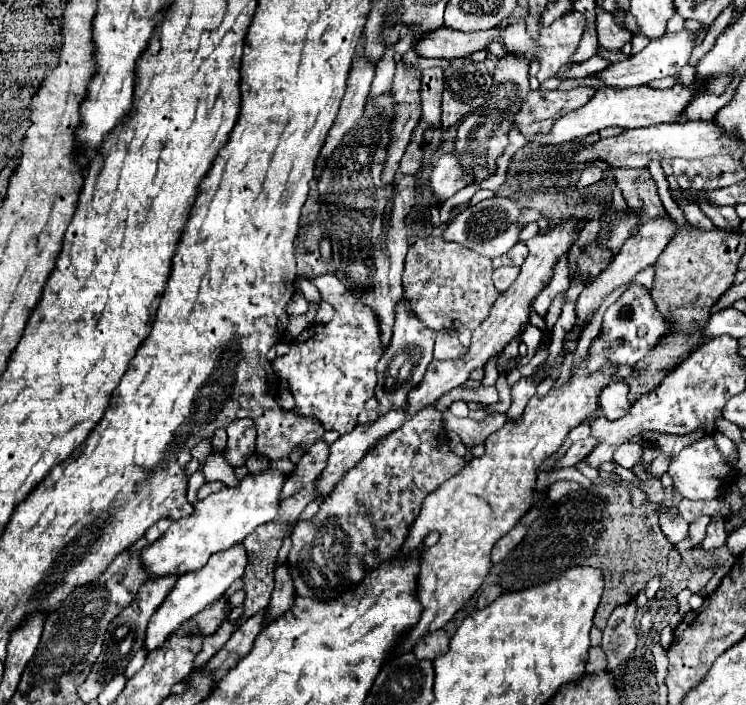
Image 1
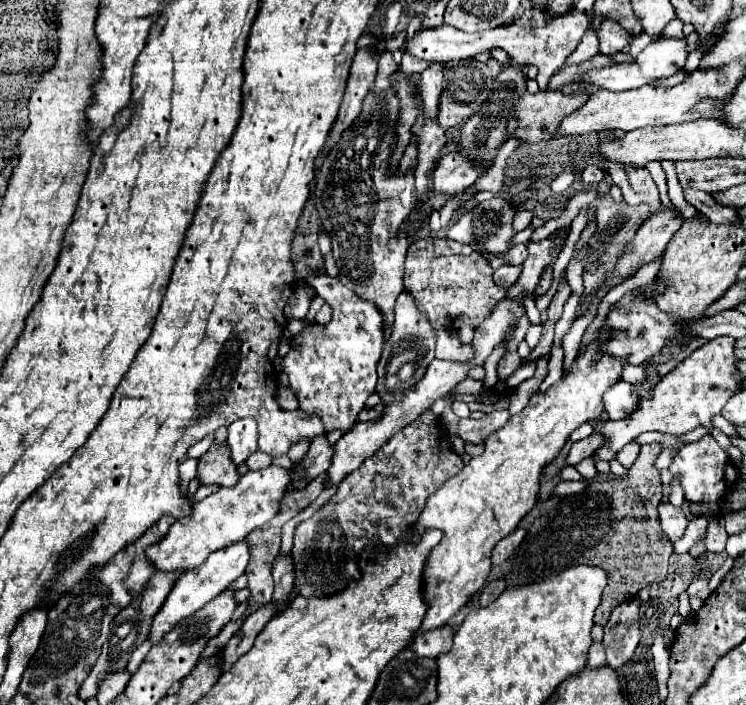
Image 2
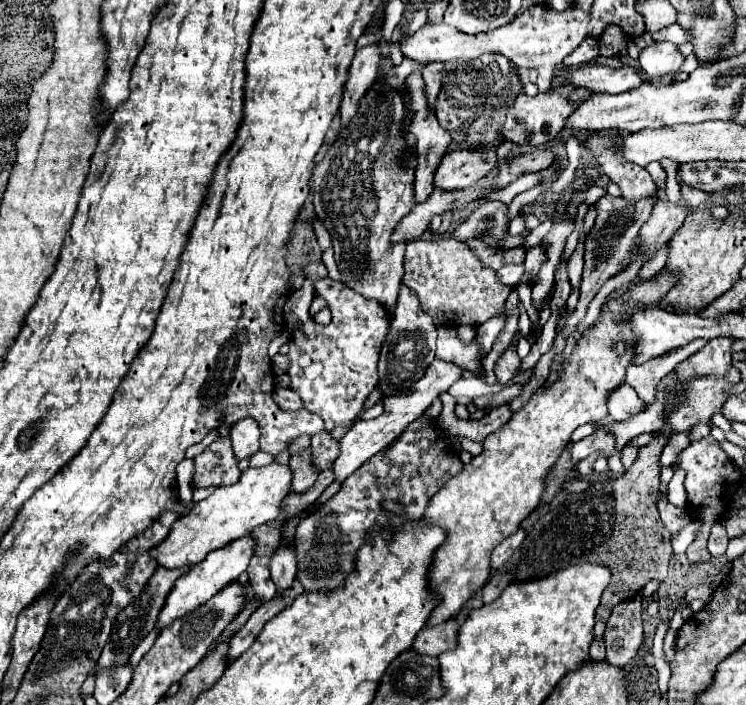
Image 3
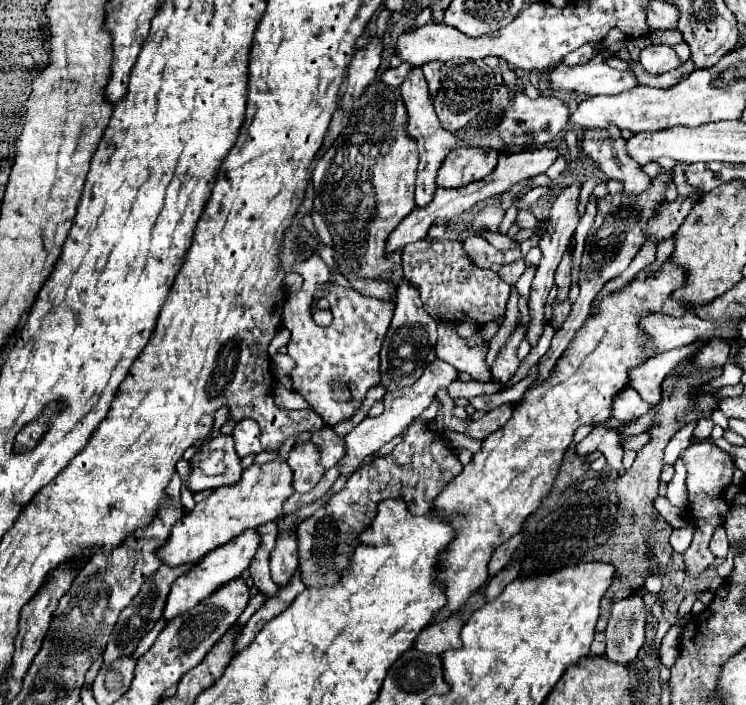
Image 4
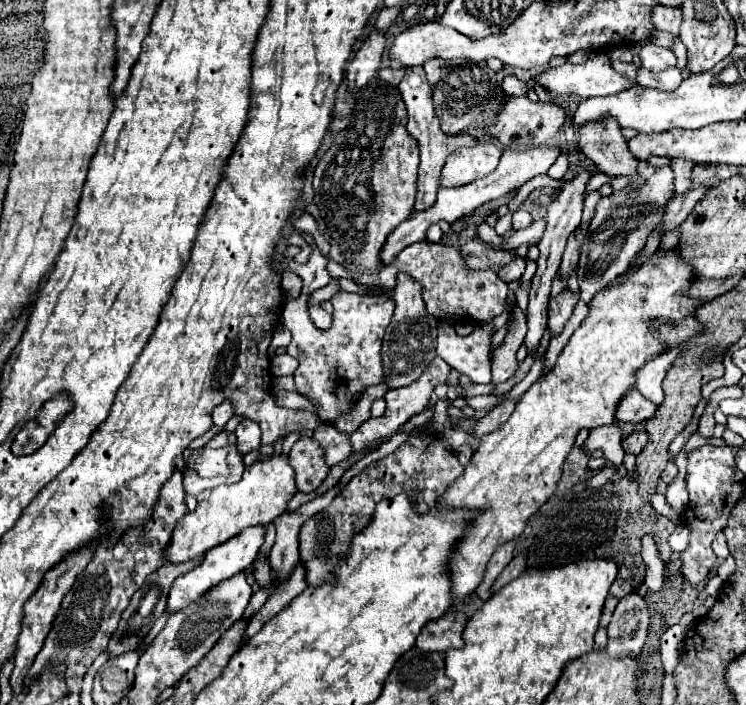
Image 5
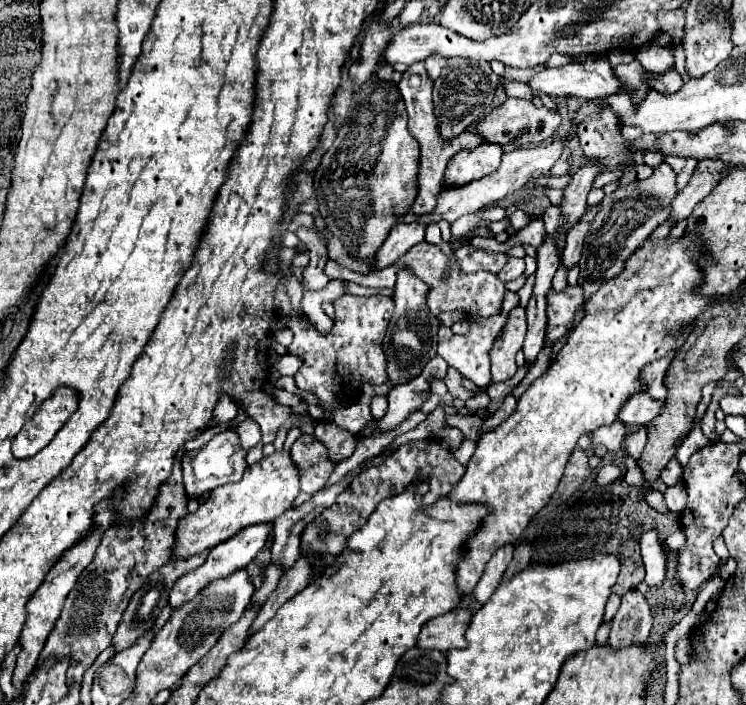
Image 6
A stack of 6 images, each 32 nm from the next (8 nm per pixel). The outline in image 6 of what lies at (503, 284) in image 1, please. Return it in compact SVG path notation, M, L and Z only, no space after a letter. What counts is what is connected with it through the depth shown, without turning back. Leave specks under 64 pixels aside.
M510 258L510 260L506 262L506 266L500 270L498 278L500 278L502 282L508 282L508 280L514 280L514 278L518 278L518 276L522 276L522 274L524 274L524 260L522 260L522 258Z

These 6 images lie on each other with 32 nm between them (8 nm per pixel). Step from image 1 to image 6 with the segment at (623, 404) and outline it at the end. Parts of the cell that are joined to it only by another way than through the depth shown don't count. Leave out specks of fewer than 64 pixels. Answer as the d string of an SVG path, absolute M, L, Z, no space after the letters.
M636 394L628 400L628 406L620 410L620 420L628 426L648 426L664 408L664 400L656 400L648 394Z

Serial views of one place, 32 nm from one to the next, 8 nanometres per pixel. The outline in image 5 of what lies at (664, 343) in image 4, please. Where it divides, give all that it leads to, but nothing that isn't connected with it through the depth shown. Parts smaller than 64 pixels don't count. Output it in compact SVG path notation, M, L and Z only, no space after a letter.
M684 318L684 322L656 326L656 330L660 330L660 338L664 338L664 342L668 342L668 346L674 348L686 342L688 336L696 334L696 330L700 330L700 322L696 318Z

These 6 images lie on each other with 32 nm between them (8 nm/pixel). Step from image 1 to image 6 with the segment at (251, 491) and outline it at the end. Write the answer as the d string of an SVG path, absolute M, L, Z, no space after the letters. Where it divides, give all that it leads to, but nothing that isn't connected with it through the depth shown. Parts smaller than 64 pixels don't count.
M288 450L274 452L270 458L262 458L260 462L248 466L244 478L232 486L218 486L210 492L204 504L194 514L186 514L180 520L176 532L174 558L188 558L204 552L206 548L214 548L220 542L232 538L242 528L272 522L292 508L292 502L300 494L300 472L292 462Z

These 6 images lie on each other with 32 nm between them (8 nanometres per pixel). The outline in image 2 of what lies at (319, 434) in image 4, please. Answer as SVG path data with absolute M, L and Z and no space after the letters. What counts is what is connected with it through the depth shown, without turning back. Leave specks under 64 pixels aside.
M320 434L316 438L312 438L310 450L304 456L304 470L308 470L308 474L312 474L314 478L322 472L326 472L330 468L332 462L332 454L334 454L334 444L328 442L326 434Z

